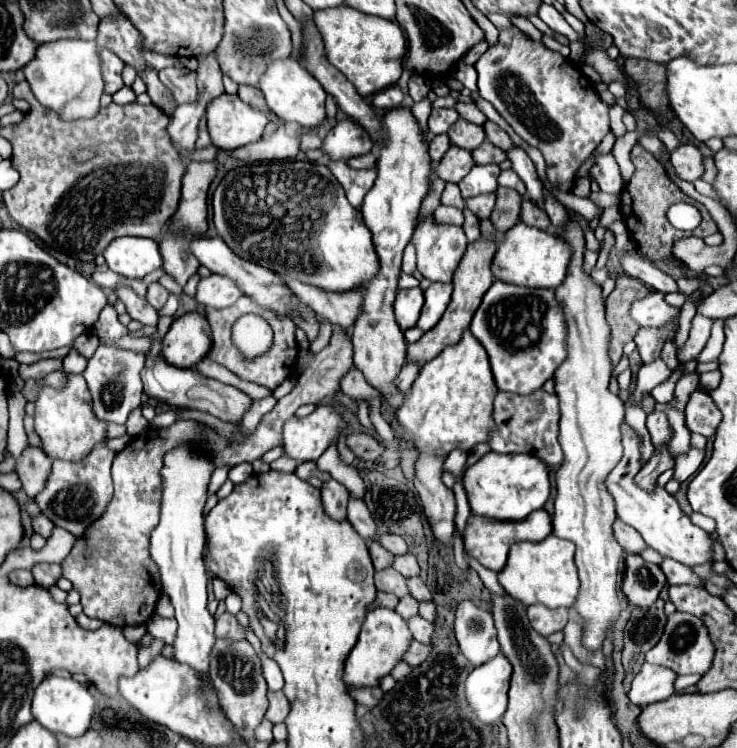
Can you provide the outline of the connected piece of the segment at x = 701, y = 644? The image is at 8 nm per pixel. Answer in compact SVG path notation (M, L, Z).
M671 613L669 621L665 625L665 631L661 635L661 641L645 655L645 661L655 663L655 665L665 665L673 669L677 675L691 675L691 673L707 673L713 661L715 647L709 639L709 633L705 631L705 623L701 619L687 615L687 613Z

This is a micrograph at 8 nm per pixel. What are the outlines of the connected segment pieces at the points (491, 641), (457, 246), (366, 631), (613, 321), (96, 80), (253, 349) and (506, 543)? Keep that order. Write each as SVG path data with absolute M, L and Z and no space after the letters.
M463 601L455 615L455 635L461 653L475 665L483 665L499 653L497 631L489 611L479 609L471 601Z
M429 217L415 229L413 243L417 247L419 273L433 283L451 283L467 247L463 229L455 225L435 225Z
M385 607L371 609L363 627L361 627L359 641L357 641L357 645L353 647L353 651L349 653L349 657L345 661L343 681L345 681L347 689L379 687L379 681L385 675L389 675L397 663L403 661L405 653L409 651L411 641L413 641L413 635L411 635L409 625L407 625L405 619L401 619L395 611L385 609Z
M617 279L617 287L605 301L605 313L607 323L611 327L611 345L609 345L609 357L613 363L621 359L623 353L623 331L639 331L639 325L631 317L631 305L637 299L643 299L649 295L647 287L643 283L637 283L635 279Z
M61 39L57 43L43 43L37 47L37 55L27 67L23 67L25 79L43 107L49 107L65 121L91 119L99 111L99 97L103 95L101 63L95 41Z
M243 315L233 325L233 345L247 359L257 359L271 347L271 327L259 315Z
M545 509L533 511L531 515L527 515L525 521L495 521L495 519L471 515L467 519L467 527L463 533L463 547L465 547L465 553L469 557L477 559L485 569L499 573L505 567L507 553L509 553L509 547L513 543L517 543L517 541L541 541L549 533L551 533L551 517Z

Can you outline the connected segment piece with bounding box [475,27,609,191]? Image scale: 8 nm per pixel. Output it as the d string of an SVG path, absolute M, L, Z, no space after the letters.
M517 27L499 31L499 43L487 49L475 67L479 71L479 95L497 109L497 113L525 143L537 147L543 153L549 183L559 191L571 191L577 169L589 159L589 155L597 149L597 145L609 131L609 109L599 99L595 85L589 83L589 79L585 79L585 75L581 75L581 71L561 53L547 49L539 41L533 41Z

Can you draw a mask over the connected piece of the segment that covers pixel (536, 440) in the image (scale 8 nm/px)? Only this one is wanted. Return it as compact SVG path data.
M543 389L521 397L513 393L499 391L495 397L495 423L497 429L493 431L491 439L487 441L489 447L497 453L527 453L535 455L543 463L551 467L559 467L563 461L563 451L557 441L559 431L559 399L557 395L549 395Z

